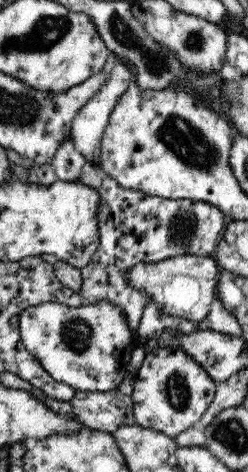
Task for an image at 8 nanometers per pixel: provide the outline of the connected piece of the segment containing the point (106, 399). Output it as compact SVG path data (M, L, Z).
M118 388L109 392L76 391L69 402L84 427L114 434L122 426L135 425L133 401Z

